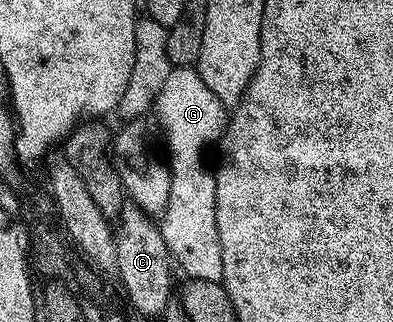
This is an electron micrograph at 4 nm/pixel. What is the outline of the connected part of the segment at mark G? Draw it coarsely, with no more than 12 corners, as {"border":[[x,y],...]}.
{"border":[[193,67],[153,105],[170,151],[160,227],[183,277],[219,282],[216,182],[206,147],[227,105]]}

